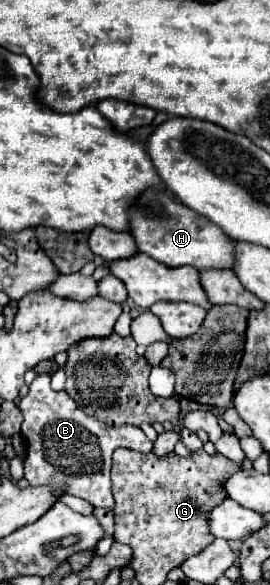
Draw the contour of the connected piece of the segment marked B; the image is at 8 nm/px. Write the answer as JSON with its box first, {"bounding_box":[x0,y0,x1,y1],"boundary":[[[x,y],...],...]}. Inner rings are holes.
{"bounding_box":[21,376,153,510],"boundary":[[[37,376],[29,386],[29,394],[21,398],[21,412],[25,416],[21,434],[27,440],[27,454],[23,460],[25,480],[31,486],[53,486],[63,488],[73,496],[87,500],[91,506],[101,506],[107,510],[115,508],[115,498],[111,492],[111,456],[117,446],[127,446],[139,452],[151,452],[153,442],[147,440],[141,428],[137,426],[119,426],[111,428],[83,414],[75,400],[65,392],[55,392],[49,386],[49,376]]]}

